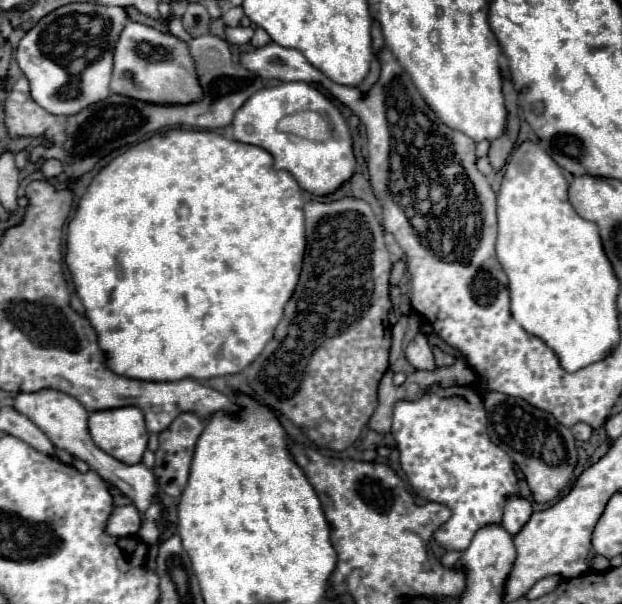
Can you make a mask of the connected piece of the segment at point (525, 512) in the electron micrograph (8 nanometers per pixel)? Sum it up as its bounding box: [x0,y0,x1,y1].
[502,497,532,535]

